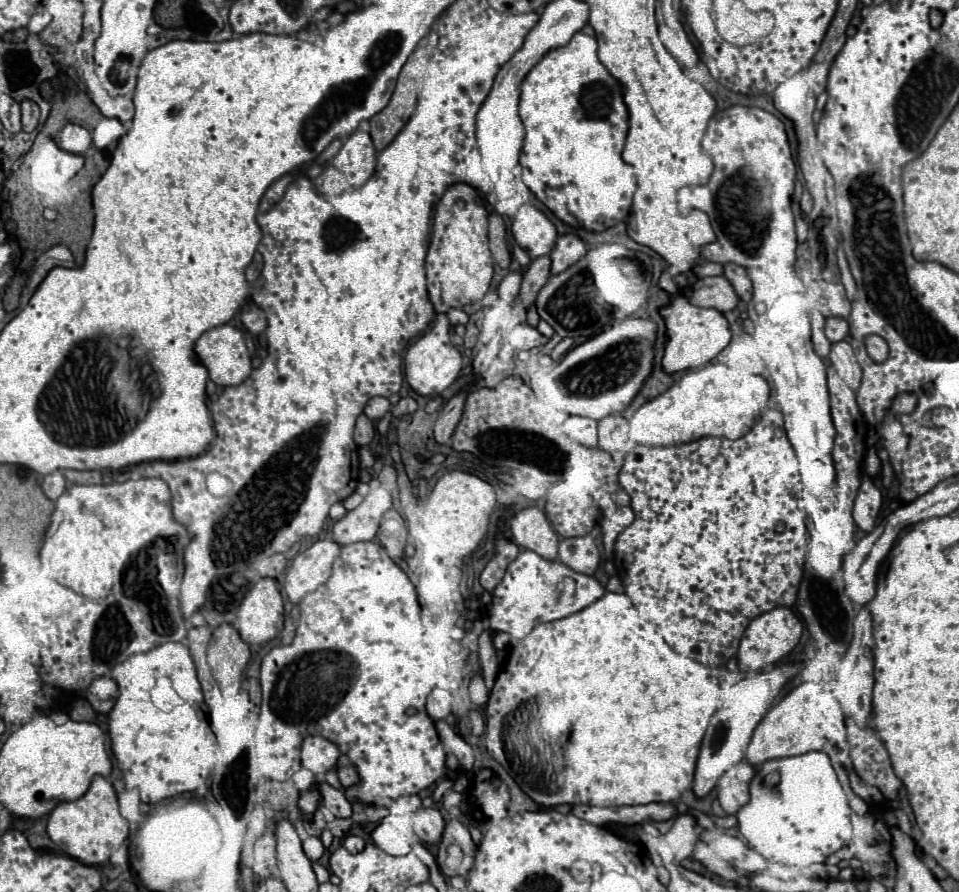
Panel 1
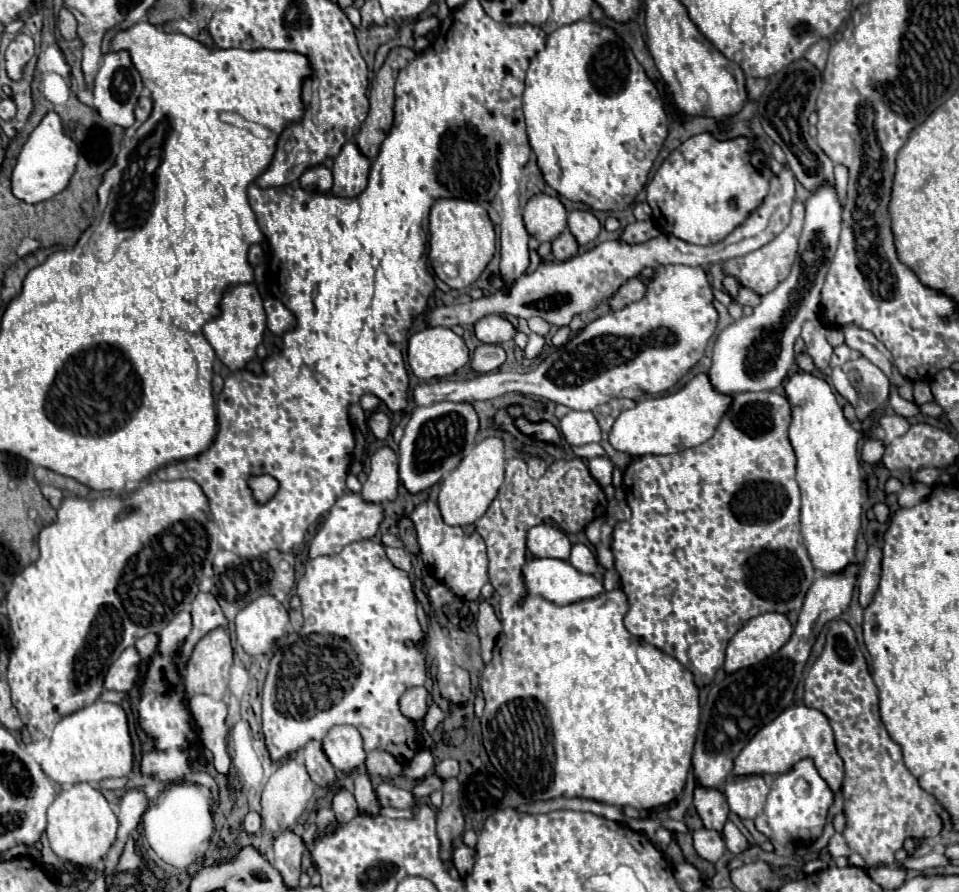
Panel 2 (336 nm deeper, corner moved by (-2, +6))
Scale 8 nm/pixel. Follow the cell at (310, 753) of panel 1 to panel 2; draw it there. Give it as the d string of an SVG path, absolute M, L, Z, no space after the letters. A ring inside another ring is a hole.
M338 725L328 731L322 741L324 753L330 763L344 773L354 771L366 761L366 751L362 747L362 735L352 725Z

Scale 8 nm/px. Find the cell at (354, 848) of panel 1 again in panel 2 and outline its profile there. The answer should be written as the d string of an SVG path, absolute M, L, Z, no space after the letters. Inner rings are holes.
M338 787L336 795L332 799L332 811L336 813L336 819L342 825L342 823L348 823L350 819L354 819L358 815L358 803L348 789Z

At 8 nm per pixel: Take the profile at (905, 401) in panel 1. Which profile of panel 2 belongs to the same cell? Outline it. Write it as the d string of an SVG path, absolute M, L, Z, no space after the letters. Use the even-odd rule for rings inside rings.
M898 393L890 395L890 407L894 409L894 413L898 413L898 415L902 415L906 419L910 419L910 417L914 417L918 413L918 405L902 399Z

